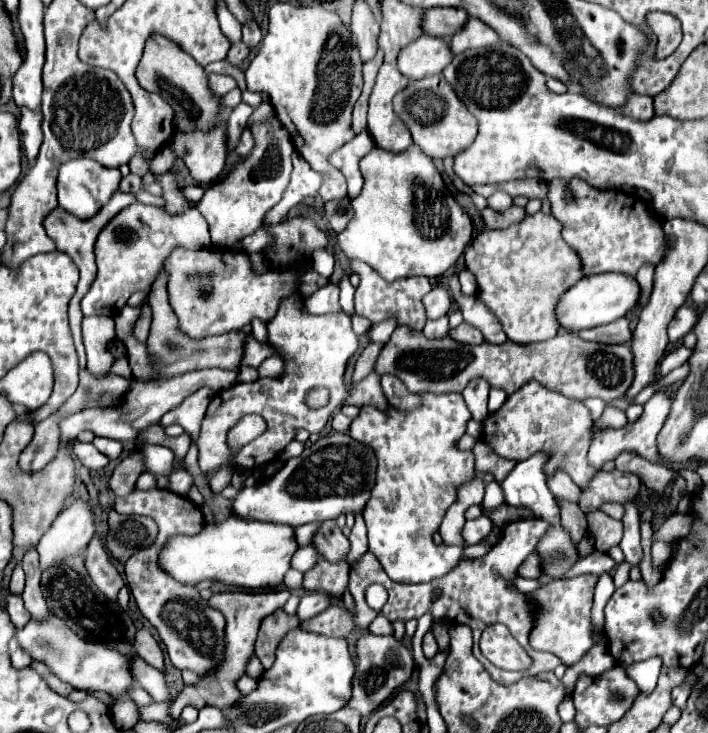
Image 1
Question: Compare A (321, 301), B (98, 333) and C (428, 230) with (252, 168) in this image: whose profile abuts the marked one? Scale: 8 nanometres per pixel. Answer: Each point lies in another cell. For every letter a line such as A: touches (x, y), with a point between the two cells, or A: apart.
A: apart
B: apart
C: apart

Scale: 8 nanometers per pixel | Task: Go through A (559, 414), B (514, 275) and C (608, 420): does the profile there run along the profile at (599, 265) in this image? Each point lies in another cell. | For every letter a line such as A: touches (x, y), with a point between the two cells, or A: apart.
A: apart
B: touches (567, 244)
C: apart

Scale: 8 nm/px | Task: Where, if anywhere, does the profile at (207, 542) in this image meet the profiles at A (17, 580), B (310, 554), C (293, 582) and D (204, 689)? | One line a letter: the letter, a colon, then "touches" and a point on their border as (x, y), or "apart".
A: apart
B: touches (291, 558)
C: touches (285, 574)
D: touches (267, 589)

